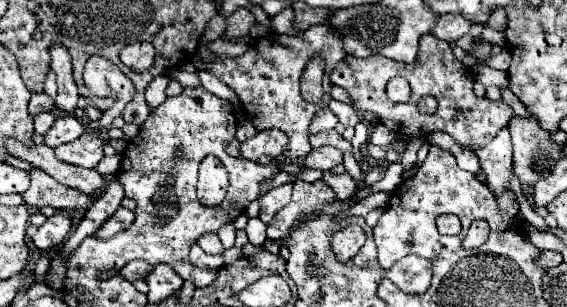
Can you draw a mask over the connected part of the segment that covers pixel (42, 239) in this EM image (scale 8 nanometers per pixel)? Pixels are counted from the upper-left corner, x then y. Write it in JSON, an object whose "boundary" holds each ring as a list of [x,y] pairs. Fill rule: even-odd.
{"boundary":[[[58,210],[38,228],[32,242],[38,250],[50,250],[60,246],[68,238],[68,232],[70,232],[70,218],[62,210]]]}

